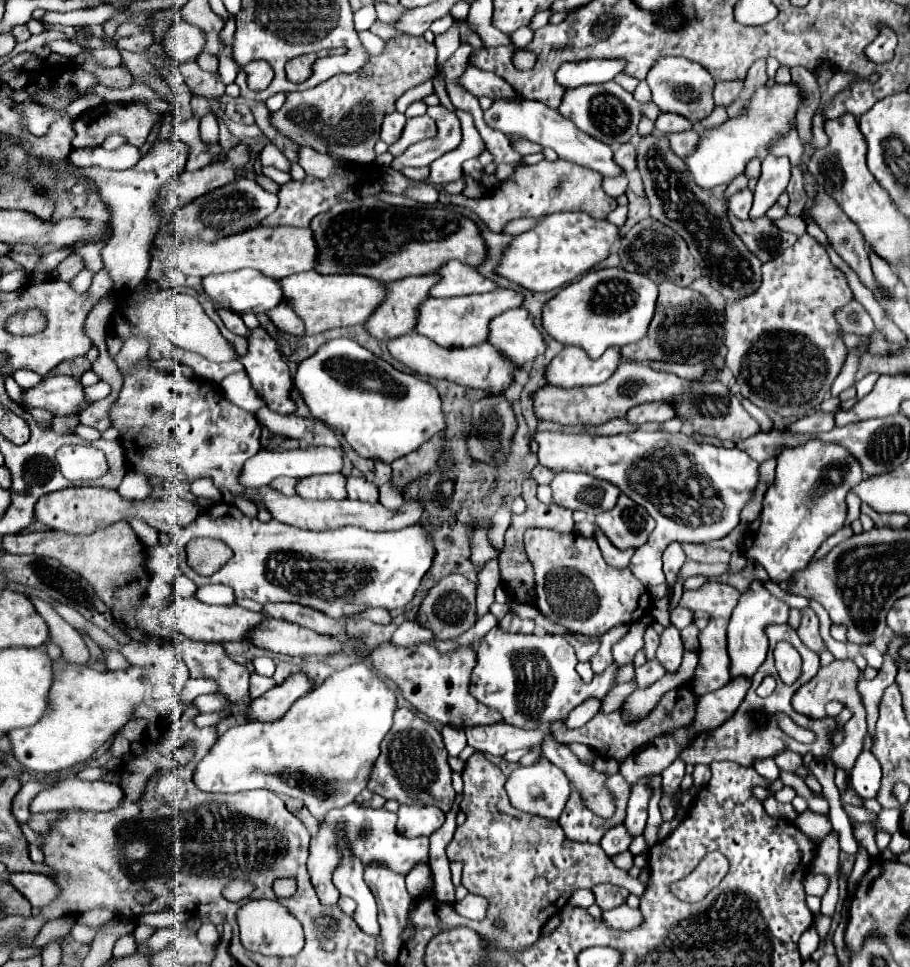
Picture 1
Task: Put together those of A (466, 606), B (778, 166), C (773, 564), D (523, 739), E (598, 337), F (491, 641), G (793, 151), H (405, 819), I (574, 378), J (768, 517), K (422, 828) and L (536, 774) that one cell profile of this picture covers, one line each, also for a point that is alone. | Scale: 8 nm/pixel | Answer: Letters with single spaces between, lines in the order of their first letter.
A
B
C J
D
E
F
G
H K
I
L

